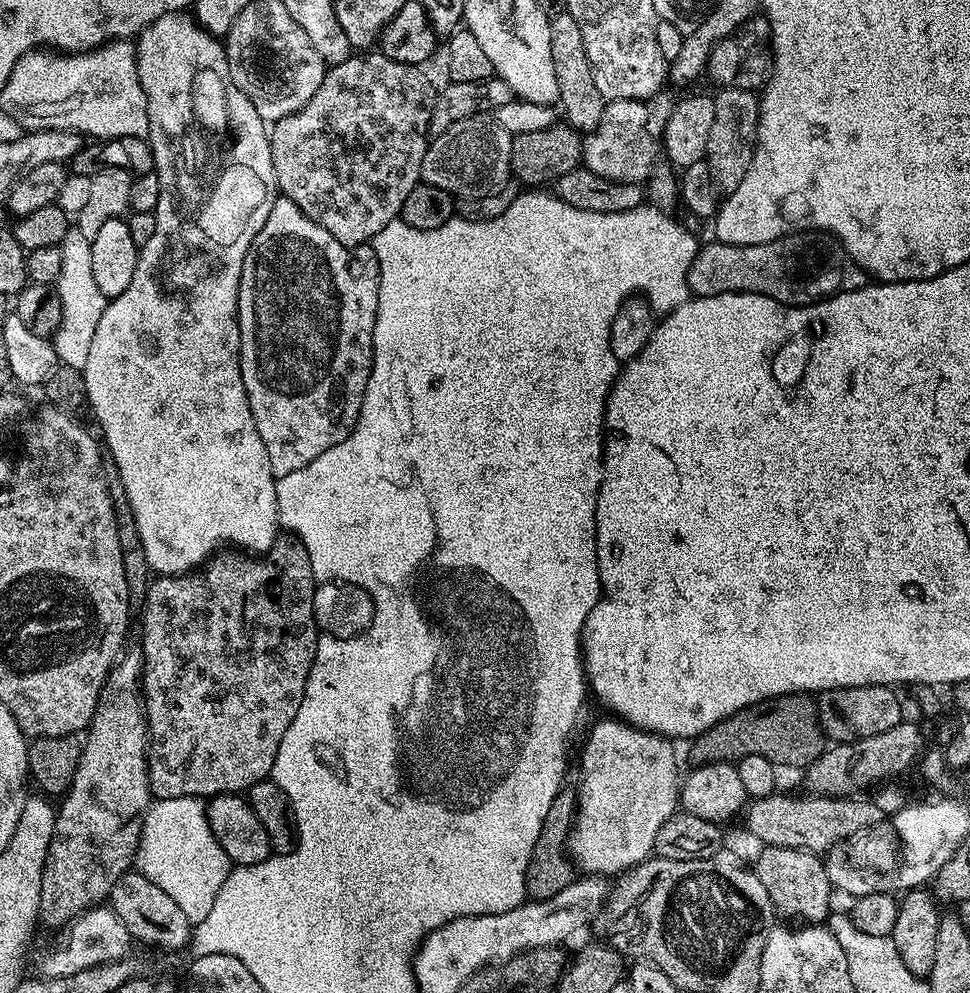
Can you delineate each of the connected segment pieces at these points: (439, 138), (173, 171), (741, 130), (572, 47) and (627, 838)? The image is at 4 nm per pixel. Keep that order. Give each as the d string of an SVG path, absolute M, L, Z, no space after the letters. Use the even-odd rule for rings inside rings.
M479 114L456 121L444 133L431 137L422 158L421 181L446 190L454 198L482 198L510 179L513 137L494 118Z
M187 11L167 12L162 14L149 28L143 28L140 31L138 39L135 41L136 58L135 63L138 66L138 82L140 91L146 98L146 110L148 111L148 134L147 141L152 146L154 154L154 170L158 174L158 182L162 182L162 194L158 198L156 207L156 229L150 237L150 242L139 245L138 266L134 270L134 278L130 278L130 286L122 290L122 294L111 297L108 304L104 307L102 318L98 318L98 326L94 326L94 338L90 338L90 354L86 354L86 366L82 369L84 374L84 391L86 393L87 403L92 403L92 412L96 415L96 420L100 423L100 428L104 431L103 443L106 445L107 455L118 466L118 474L122 478L122 486L126 486L126 494L130 498L130 506L134 510L134 522L138 526L138 534L142 534L142 546L148 559L148 567L153 573L162 576L182 576L193 570L199 569L213 554L221 551L222 546L235 546L248 554L263 554L269 552L273 544L278 539L278 529L280 528L280 519L278 518L278 506L276 505L276 482L277 477L273 476L270 470L270 458L266 454L266 446L262 446L262 434L258 434L254 414L250 414L250 402L246 398L246 386L242 386L242 370L240 369L240 323L236 317L238 310L238 286L240 285L240 275L242 274L242 262L250 250L250 242L266 226L266 218L270 218L270 210L274 206L278 195L276 187L276 175L274 174L274 162L272 161L272 151L270 150L270 132L266 127L265 120L254 110L254 102L234 86L230 78L230 66L228 65L227 47L217 37L201 28Z
M721 87L714 96L714 127L710 130L707 161L716 191L727 194L738 190L738 182L746 178L752 156L756 152L756 131L760 117L760 102L750 89Z
M566 10L550 19L550 58L554 58L554 74L558 78L560 95L558 104L563 119L580 134L595 131L602 119L606 101L594 82L590 58L586 58L586 46L582 42L582 30L578 30L578 22L574 22Z
M619 718L608 719L612 720L600 720L588 732L588 741L580 756L580 772L584 775L585 786L596 788L596 800L579 801L578 815L568 837L568 850L575 867L579 871L581 868L581 873L605 878L610 876L610 872L618 874L635 868L653 855L658 830L678 811L682 783L682 772L676 769L676 752L669 737L636 728Z

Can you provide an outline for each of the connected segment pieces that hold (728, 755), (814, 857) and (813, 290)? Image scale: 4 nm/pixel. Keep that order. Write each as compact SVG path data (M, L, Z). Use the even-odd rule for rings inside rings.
M791 692L789 696L776 696L760 704L751 704L741 712L727 716L695 737L691 744L691 763L696 766L738 762L750 758L750 754L758 754L758 758L766 758L774 765L785 764L788 768L804 770L825 752L826 735L820 724L817 701L803 692Z
M764 846L759 849L760 857L754 861L758 882L766 886L770 902L777 913L789 916L792 922L824 922L833 907L834 889L824 869L824 860L815 852L792 848L773 848Z
M824 230L810 232L793 232L790 236L780 236L765 244L754 246L738 246L721 242L721 244L708 244L697 247L694 262L690 262L688 271L688 291L693 297L713 296L727 292L753 292L774 298L779 304L789 306L803 306L815 304L838 292L858 290L869 283L870 277L863 268L850 258L848 251L840 245L835 236Z

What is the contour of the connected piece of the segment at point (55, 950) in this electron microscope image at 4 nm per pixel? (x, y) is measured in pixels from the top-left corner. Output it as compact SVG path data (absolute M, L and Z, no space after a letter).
M97 906L81 912L70 924L59 929L56 945L40 960L41 977L65 976L78 970L86 970L86 966L98 966L111 960L123 960L129 955L130 937L122 918L114 914L111 907Z

